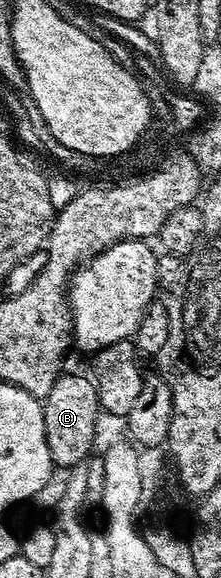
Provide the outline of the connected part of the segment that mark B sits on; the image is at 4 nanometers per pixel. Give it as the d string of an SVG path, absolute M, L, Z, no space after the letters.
M63 373L58 380L48 389L46 398L41 400L44 413L44 437L48 441L48 453L52 457L55 468L67 469L83 462L91 454L90 446L94 443L94 426L98 423L100 408L98 406L98 394L94 388L93 378L82 375L69 375Z

